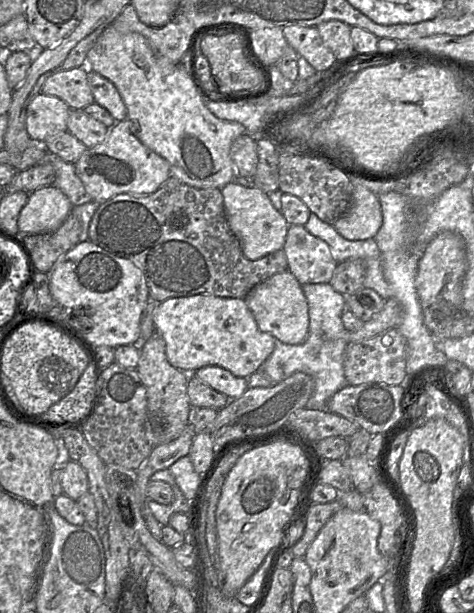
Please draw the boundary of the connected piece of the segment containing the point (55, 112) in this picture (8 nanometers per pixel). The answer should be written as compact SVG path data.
M37 94L29 103L26 130L32 141L43 144L50 137L67 130L71 108L60 98Z

